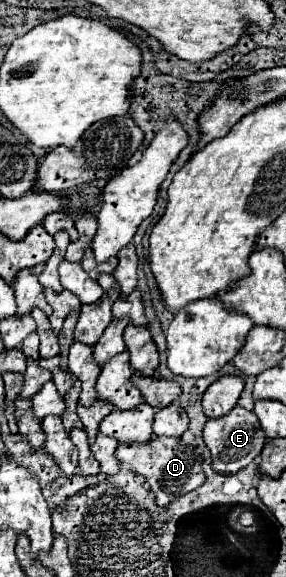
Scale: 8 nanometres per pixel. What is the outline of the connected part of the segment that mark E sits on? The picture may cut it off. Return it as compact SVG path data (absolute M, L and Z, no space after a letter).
M236 406L222 418L212 418L204 424L204 442L212 452L212 468L220 474L236 474L244 466L248 466L264 446L264 432L258 424L258 416L252 410Z

